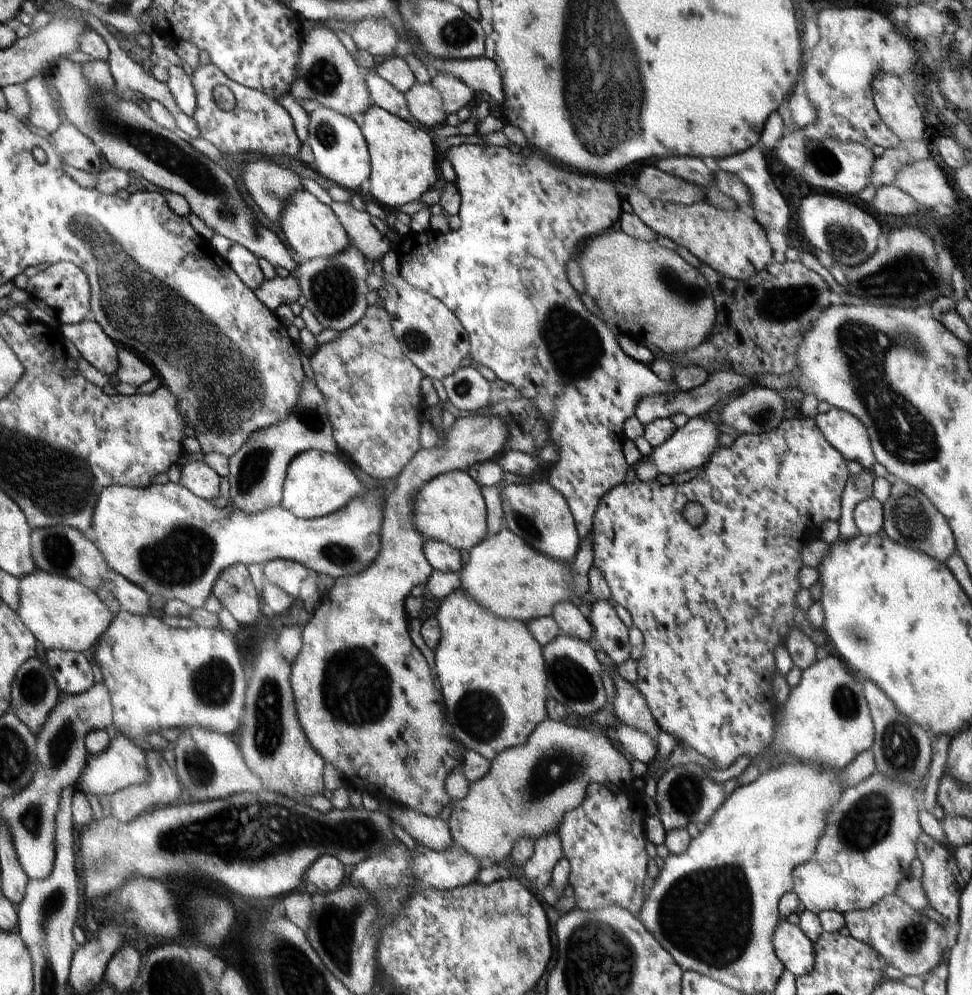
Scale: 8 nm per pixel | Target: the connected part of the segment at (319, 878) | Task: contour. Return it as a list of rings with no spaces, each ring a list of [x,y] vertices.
[[[320,855],[305,872],[306,881],[312,882],[320,894],[340,889],[348,875],[347,866],[332,855]]]

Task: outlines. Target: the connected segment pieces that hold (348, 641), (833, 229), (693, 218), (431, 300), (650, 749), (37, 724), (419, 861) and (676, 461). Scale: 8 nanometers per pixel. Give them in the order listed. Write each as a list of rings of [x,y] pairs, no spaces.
[[[477,415],[458,417],[452,428],[447,429],[440,436],[440,442],[432,449],[421,448],[408,461],[408,464],[402,469],[402,472],[396,477],[395,488],[386,492],[383,498],[383,523],[380,533],[381,549],[376,560],[366,570],[357,575],[349,577],[340,577],[335,579],[335,583],[328,592],[325,592],[320,598],[318,609],[313,610],[313,616],[310,622],[303,627],[302,631],[302,648],[291,666],[290,684],[293,690],[293,699],[296,705],[296,716],[298,722],[312,745],[312,748],[320,755],[325,764],[334,766],[336,770],[342,772],[346,785],[350,788],[367,791],[374,797],[381,800],[398,803],[404,808],[412,808],[416,812],[422,812],[426,816],[436,818],[444,810],[444,807],[450,804],[451,800],[445,789],[445,780],[449,772],[461,769],[463,764],[463,752],[466,750],[460,741],[455,740],[452,725],[446,722],[446,712],[442,711],[443,700],[441,692],[434,687],[434,677],[430,673],[430,666],[424,658],[424,654],[416,647],[408,635],[408,624],[410,619],[404,611],[404,602],[411,594],[410,590],[414,585],[425,584],[430,578],[433,568],[423,553],[423,544],[426,538],[420,531],[417,531],[413,523],[413,502],[418,491],[434,477],[447,473],[448,471],[467,471],[473,464],[490,461],[496,457],[499,452],[509,443],[510,431],[508,425],[499,417],[494,415]]]
[[[810,194],[800,204],[800,226],[804,230],[804,236],[808,242],[830,254],[839,265],[845,264],[849,267],[858,266],[867,261],[877,250],[878,236],[880,236],[880,222],[868,212],[828,194]]]
[[[638,192],[630,194],[627,200],[633,213],[657,235],[665,236],[678,246],[686,248],[697,259],[728,278],[748,280],[775,262],[763,226],[745,209],[725,211],[704,201],[683,205],[660,199],[652,200]]]
[[[400,275],[386,277],[384,289],[388,297],[382,305],[391,316],[393,333],[404,356],[429,379],[442,380],[456,372],[460,362],[469,356],[470,348],[468,332],[456,315],[437,298],[410,286]]]
[[[624,723],[614,728],[618,745],[615,746],[627,758],[635,758],[649,765],[658,754],[658,745],[654,745],[654,741],[647,734],[638,732]]]
[[[37,657],[18,668],[11,684],[10,710],[36,735],[59,701],[61,690]]]
[[[416,841],[418,845],[418,852],[413,852],[410,851],[408,852],[408,855],[413,856],[413,871],[416,873],[416,876],[419,878],[419,886],[420,887],[434,887],[435,889],[440,889],[440,890],[450,890],[450,889],[455,889],[456,887],[461,887],[470,883],[474,883],[476,881],[476,875],[478,874],[478,871],[480,870],[481,866],[483,863],[481,863],[477,858],[474,858],[469,852],[466,852],[464,848],[462,848],[458,843],[451,843],[450,847],[447,847],[447,850],[444,851],[443,853],[437,853],[436,851],[430,850],[429,848],[426,848],[425,846],[419,846],[419,843]]]
[[[693,416],[688,419],[688,422],[683,427],[677,428],[675,433],[664,444],[653,448],[650,453],[658,474],[682,474],[683,472],[692,470],[692,468],[702,468],[708,459],[719,449],[718,436],[720,430],[711,421],[698,416]]]

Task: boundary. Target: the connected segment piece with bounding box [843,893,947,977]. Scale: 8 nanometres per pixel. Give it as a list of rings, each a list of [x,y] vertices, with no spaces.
[[[895,893],[886,895],[868,910],[845,912],[843,915],[845,926],[856,940],[875,948],[890,966],[898,968],[905,976],[922,977],[941,961],[939,942],[946,938],[947,930],[913,909]]]

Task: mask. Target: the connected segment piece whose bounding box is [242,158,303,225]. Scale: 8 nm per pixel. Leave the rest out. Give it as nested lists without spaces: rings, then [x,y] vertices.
[[[266,158],[247,163],[243,170],[244,184],[254,202],[272,222],[279,225],[288,194],[303,189],[302,179],[294,171],[282,168]]]

